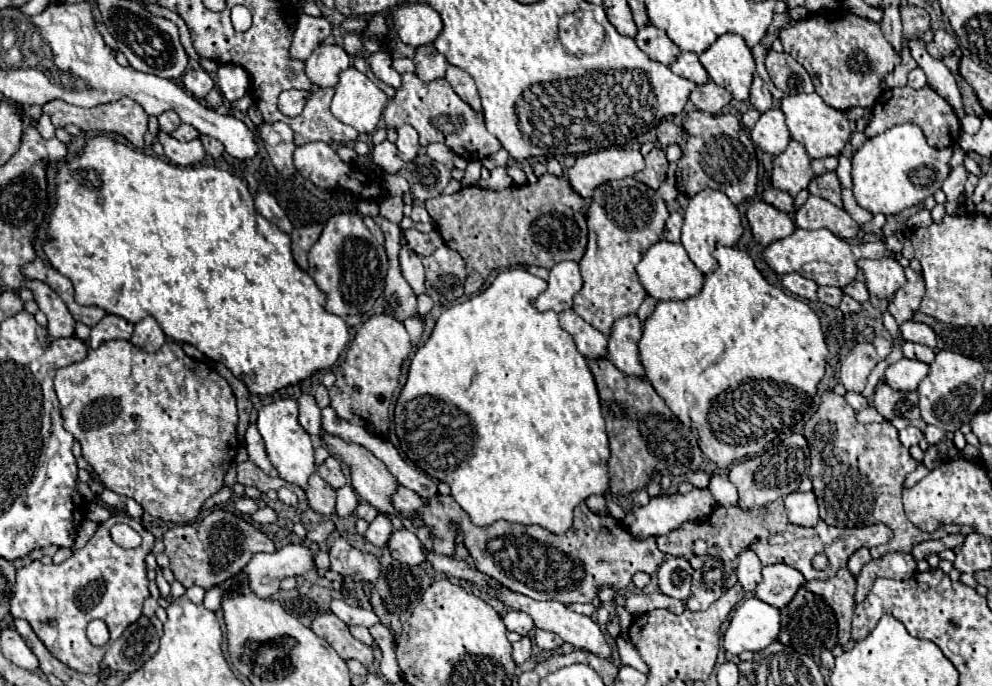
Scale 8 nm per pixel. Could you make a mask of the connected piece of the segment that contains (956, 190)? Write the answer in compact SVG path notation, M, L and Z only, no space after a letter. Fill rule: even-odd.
M957 166L949 178L943 182L943 192L947 194L947 202L945 202L945 208L947 208L947 214L955 214L957 210L957 198L959 194L963 192L963 184L965 184L965 178L967 178L967 170L963 166Z

